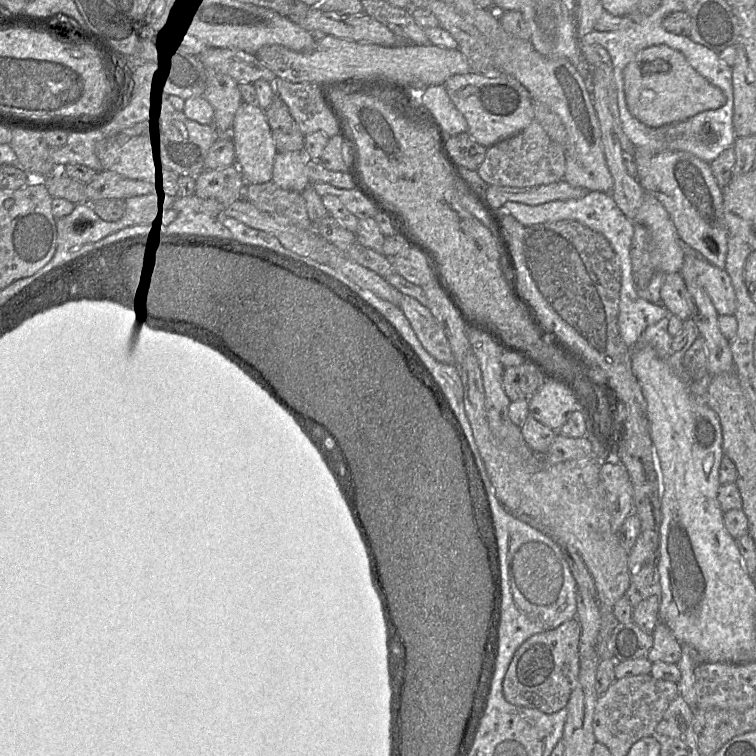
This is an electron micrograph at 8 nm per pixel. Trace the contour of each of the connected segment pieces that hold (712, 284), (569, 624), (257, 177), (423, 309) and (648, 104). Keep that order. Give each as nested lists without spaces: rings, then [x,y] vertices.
[[[688,254],[684,255],[679,273],[686,285],[699,286],[706,291],[719,315],[735,313],[735,290],[726,270],[719,269],[699,254]]]
[[[574,617],[555,629],[534,634],[523,642],[516,650],[503,680],[505,699],[513,705],[535,708],[547,714],[566,707],[578,680],[580,636],[581,626],[577,617]]]
[[[242,102],[234,117],[232,140],[235,147],[236,165],[245,183],[263,184],[272,182],[274,160],[278,150],[265,113],[261,108]]]
[[[403,295],[399,308],[404,312],[417,338],[431,356],[446,364],[456,364],[441,324],[426,306],[411,296]]]
[[[665,44],[640,50],[623,70],[624,92],[630,113],[650,127],[676,124],[726,102],[723,91],[701,76],[685,56]]]

